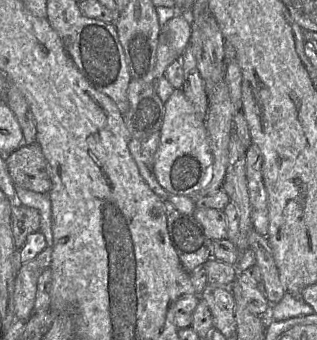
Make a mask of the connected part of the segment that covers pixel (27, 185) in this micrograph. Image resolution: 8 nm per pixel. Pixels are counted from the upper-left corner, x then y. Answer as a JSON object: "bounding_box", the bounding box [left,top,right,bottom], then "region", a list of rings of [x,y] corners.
{"bounding_box":[5,143,52,194],"region":[[[38,143],[20,146],[5,155],[5,162],[15,187],[41,194],[49,193],[52,184],[48,165]]]}

